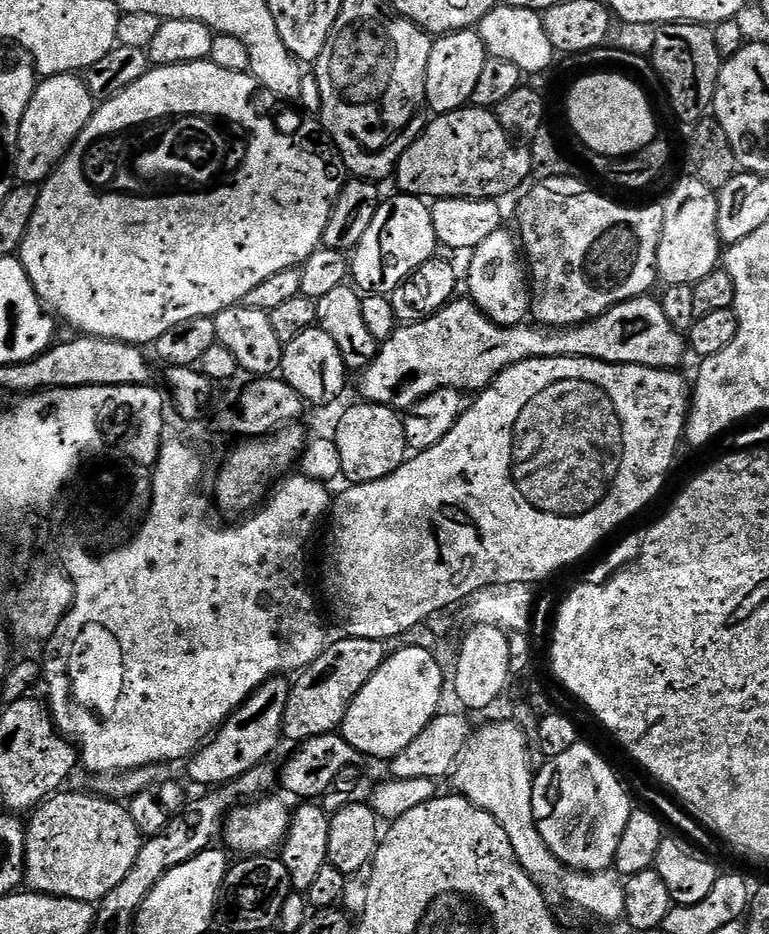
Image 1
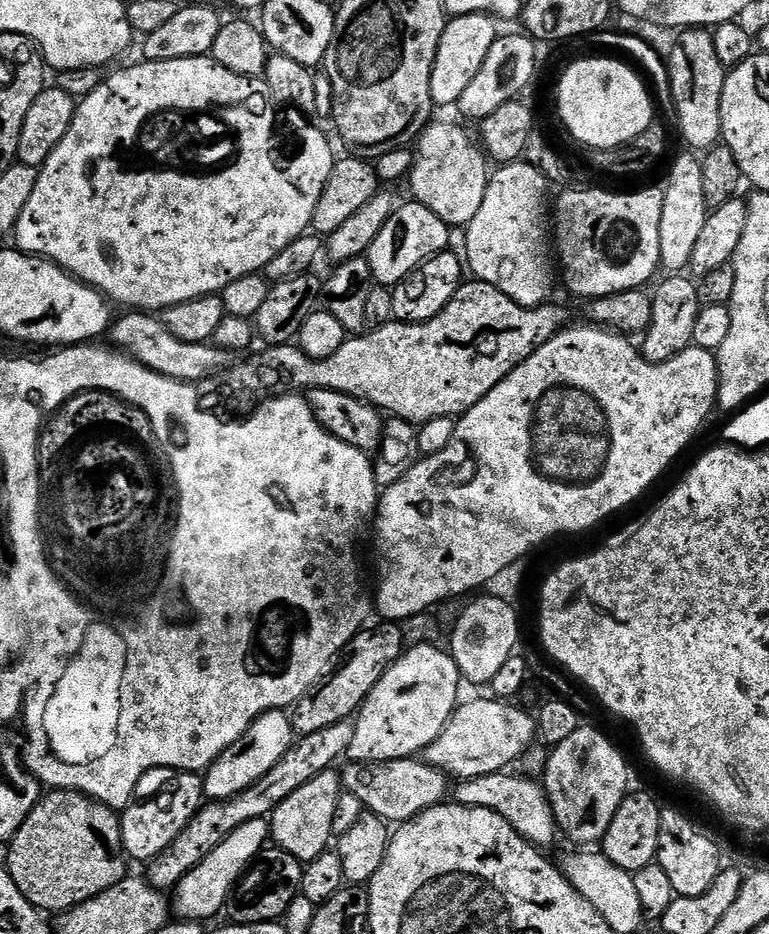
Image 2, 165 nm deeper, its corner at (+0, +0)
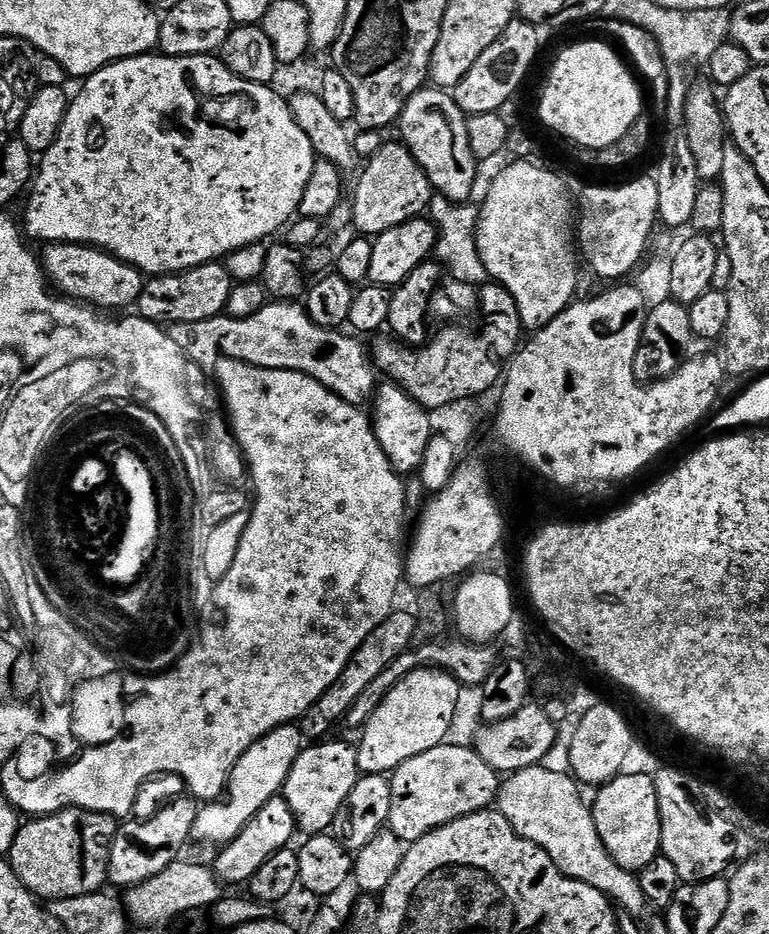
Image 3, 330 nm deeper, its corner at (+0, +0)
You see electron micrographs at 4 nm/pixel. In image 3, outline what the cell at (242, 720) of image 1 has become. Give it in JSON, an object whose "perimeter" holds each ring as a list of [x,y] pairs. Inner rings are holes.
{"perimeter":[[[295,723],[283,724],[258,742],[254,742],[254,746],[250,746],[250,750],[246,750],[246,754],[242,754],[242,758],[238,758],[238,762],[232,767],[226,795],[205,803],[197,811],[192,840],[204,846],[207,844],[223,846],[238,838],[238,834],[242,834],[250,818],[254,818],[254,814],[258,814],[258,810],[262,810],[262,806],[266,806],[270,798],[283,793],[284,783],[290,774],[290,766],[294,766],[298,754],[305,746],[305,738]]]}

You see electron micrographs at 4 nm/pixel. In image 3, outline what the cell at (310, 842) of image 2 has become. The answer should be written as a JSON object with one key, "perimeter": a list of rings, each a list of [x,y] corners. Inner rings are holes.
{"perimeter":[[[325,738],[305,746],[298,754],[294,766],[290,766],[290,774],[284,783],[284,801],[294,814],[297,829],[304,832],[305,837],[319,836],[331,829],[335,815],[362,777],[358,766],[357,745],[332,739]]]}

